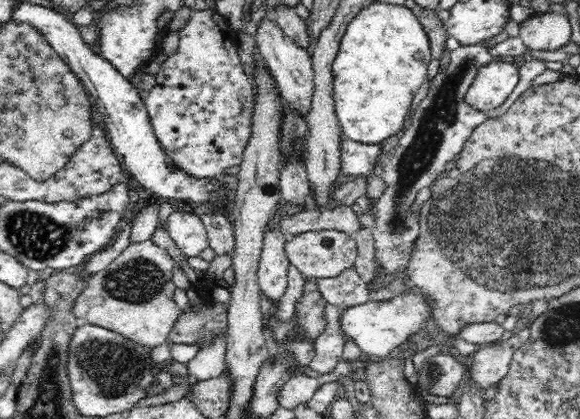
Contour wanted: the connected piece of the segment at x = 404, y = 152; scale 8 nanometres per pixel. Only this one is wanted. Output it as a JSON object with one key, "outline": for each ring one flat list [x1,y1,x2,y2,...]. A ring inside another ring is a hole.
{"outline":[[461,45,450,52,450,63,447,68,444,72,440,70,433,79,436,86,430,86,424,100,414,110,411,125,399,138,392,154,384,159,381,176,385,182,385,189,374,205,378,208,373,210,375,223,371,228,370,238,374,242,374,256,379,266,379,279,366,284,369,292,382,288,382,274,393,276,396,280,408,278,408,262,415,252,416,238,420,234,418,216,414,216,414,212,410,210,416,200,416,194,422,188,431,186,435,182,435,179,445,171,444,166,447,162,456,160,462,152,464,143,479,124,506,114,518,97,532,86,532,80,544,74,546,70,546,61,538,59,518,64,519,81,504,104,486,112,472,109,466,103,466,91,476,78,478,69,494,61,493,57,482,45]]}

